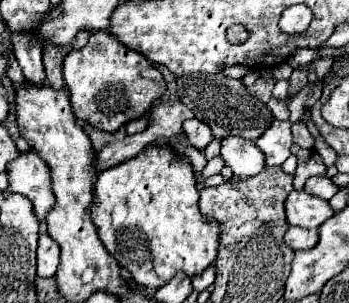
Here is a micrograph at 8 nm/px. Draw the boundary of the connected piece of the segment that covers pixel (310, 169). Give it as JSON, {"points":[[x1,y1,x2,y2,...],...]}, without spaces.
{"points":[[294,144,290,148,290,152,298,158,298,166,296,166,296,174,294,174,294,188,296,190,302,190,304,182,310,176,318,176,318,174,326,172,326,166,324,166,324,162,316,150,304,150,304,148]]}

